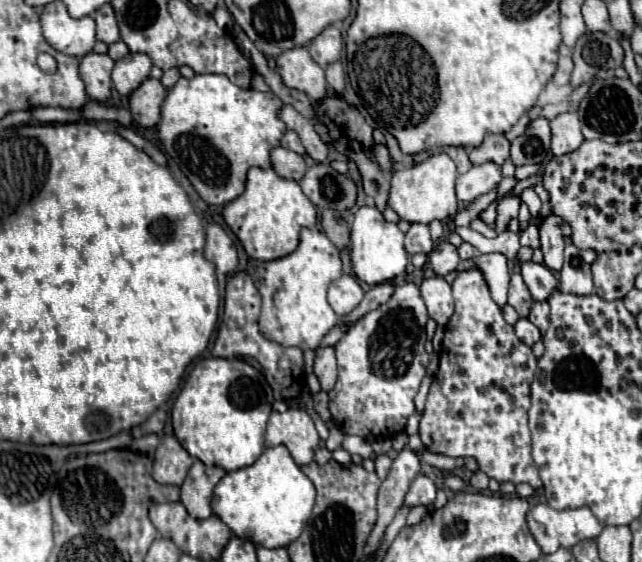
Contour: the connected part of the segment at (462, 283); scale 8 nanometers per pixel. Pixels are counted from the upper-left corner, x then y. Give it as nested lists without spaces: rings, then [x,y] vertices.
[[[479,270],[459,272],[451,288],[455,314],[445,326],[439,368],[421,416],[419,436],[431,454],[475,458],[479,470],[497,482],[527,482],[541,488],[543,482],[531,458],[527,426],[529,384],[533,382],[537,358],[515,336],[513,326],[505,322]]]

